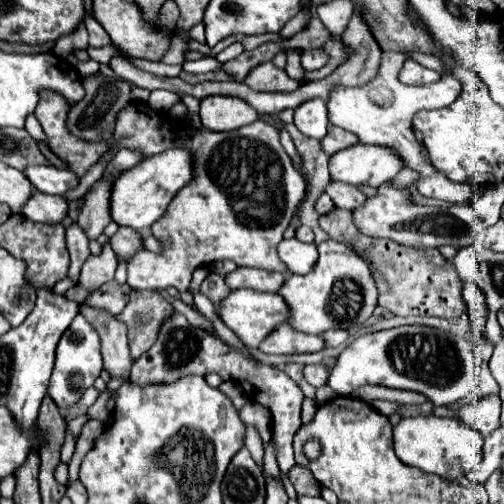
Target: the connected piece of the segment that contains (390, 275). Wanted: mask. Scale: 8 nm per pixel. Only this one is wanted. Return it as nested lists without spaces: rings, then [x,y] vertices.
[[[335,208],[331,214],[319,218],[319,226],[329,234],[331,240],[339,240],[353,248],[363,260],[369,262],[371,276],[379,290],[379,306],[393,312],[395,316],[437,316],[437,318],[457,318],[467,312],[467,302],[463,298],[465,282],[457,276],[453,264],[441,256],[439,250],[409,248],[403,244],[393,244],[393,240],[381,240],[357,232],[353,224],[353,214],[349,210]]]

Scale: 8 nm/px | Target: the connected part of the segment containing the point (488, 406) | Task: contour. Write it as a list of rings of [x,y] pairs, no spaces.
[[[489,394],[473,404],[461,406],[459,410],[453,410],[447,406],[434,406],[432,413],[439,417],[457,418],[467,426],[479,430],[483,436],[487,436],[491,430],[499,428],[501,398],[499,394]]]

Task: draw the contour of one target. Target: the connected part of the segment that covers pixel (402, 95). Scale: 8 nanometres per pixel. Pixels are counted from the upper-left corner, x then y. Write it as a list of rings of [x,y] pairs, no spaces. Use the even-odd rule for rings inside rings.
[[[383,52],[381,68],[375,80],[371,80],[365,86],[357,86],[357,88],[335,88],[327,102],[329,120],[331,124],[353,132],[361,144],[395,148],[397,156],[403,160],[403,166],[419,174],[415,182],[415,190],[421,196],[445,200],[449,204],[467,204],[473,200],[475,188],[465,182],[461,184],[453,182],[443,172],[437,172],[437,168],[433,168],[433,162],[423,154],[423,144],[417,142],[411,132],[413,116],[419,110],[433,110],[433,108],[443,108],[443,106],[453,104],[453,100],[457,100],[461,92],[461,82],[455,76],[447,74],[447,76],[441,76],[439,82],[429,84],[429,92],[427,92],[427,86],[405,86],[397,80],[405,58],[407,56],[399,52]]]

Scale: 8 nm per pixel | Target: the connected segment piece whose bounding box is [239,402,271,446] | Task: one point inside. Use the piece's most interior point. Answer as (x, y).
(252, 413)

